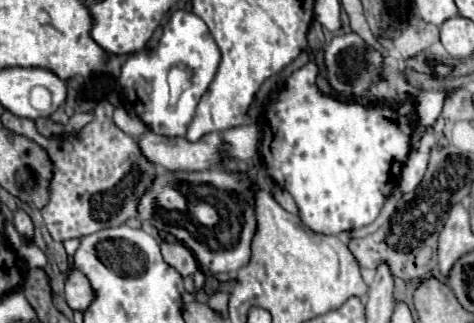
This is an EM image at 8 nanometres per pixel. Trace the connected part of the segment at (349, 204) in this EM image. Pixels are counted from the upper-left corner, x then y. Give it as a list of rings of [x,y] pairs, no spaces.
[[[307,62],[287,80],[287,88],[269,100],[261,124],[261,154],[267,164],[269,176],[293,196],[303,226],[317,234],[339,234],[363,228],[379,216],[387,196],[393,192],[399,180],[395,168],[403,168],[409,156],[415,112],[411,104],[373,108],[355,102],[343,104],[339,100],[323,96],[317,90],[315,80],[317,66],[315,62]]]

